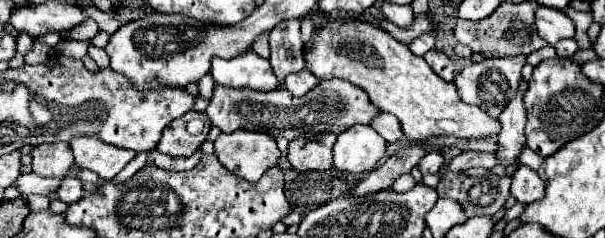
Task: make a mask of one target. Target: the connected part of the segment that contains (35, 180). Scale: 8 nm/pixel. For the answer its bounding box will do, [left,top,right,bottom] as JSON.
[16,172,62,196]

